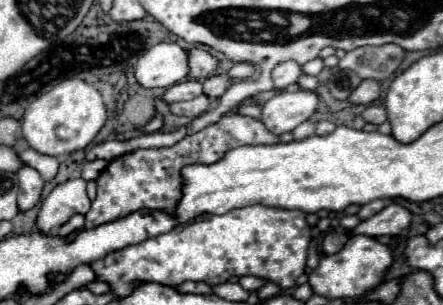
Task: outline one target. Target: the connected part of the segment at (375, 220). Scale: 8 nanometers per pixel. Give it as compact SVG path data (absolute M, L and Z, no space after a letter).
M392 202L382 212L374 214L368 220L362 220L352 230L352 234L366 234L366 236L372 236L372 238L386 236L386 234L388 236L398 236L402 230L408 228L410 220L412 220L412 214L404 206Z

